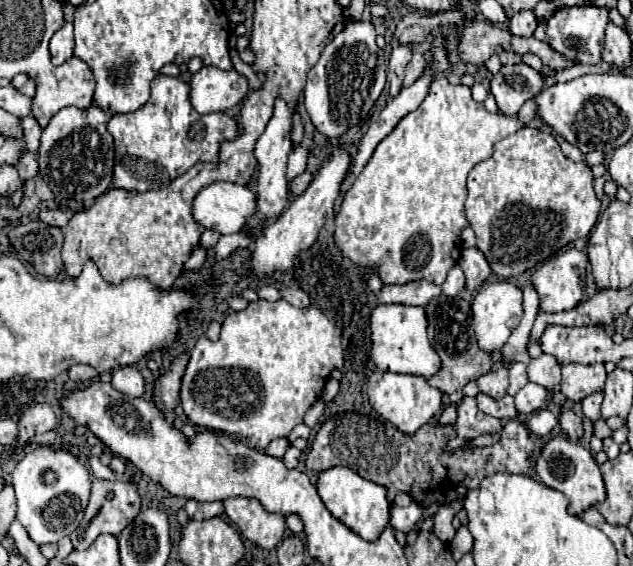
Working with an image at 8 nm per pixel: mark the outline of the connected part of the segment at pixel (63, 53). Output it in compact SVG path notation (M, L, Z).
M63 24L63 28L59 28L49 44L49 52L51 52L51 62L55 66L63 64L67 58L73 56L73 48L75 48L75 40L73 40L73 24Z

